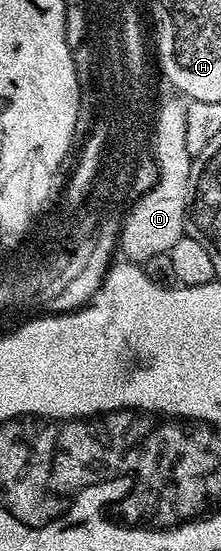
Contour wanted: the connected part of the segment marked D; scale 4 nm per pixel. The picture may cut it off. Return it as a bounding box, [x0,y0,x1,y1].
[119,101,194,266]

